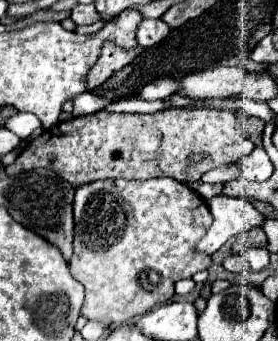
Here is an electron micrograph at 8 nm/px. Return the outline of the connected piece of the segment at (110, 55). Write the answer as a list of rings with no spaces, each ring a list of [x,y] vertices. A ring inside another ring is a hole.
[[[106,40],[102,46],[102,54],[98,58],[98,62],[94,64],[94,68],[88,74],[88,88],[94,90],[96,86],[100,86],[102,82],[106,82],[116,70],[124,68],[128,62],[132,62],[138,54],[142,52],[140,46],[134,48],[120,48],[114,42]]]

